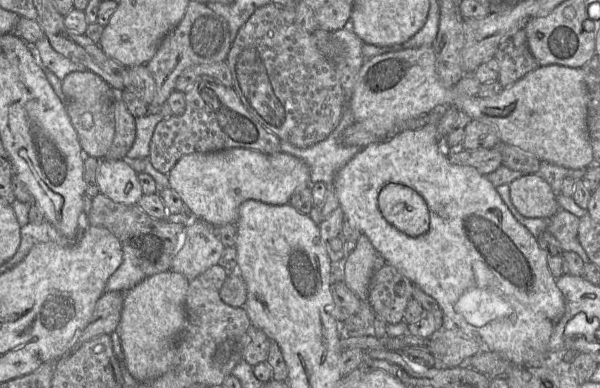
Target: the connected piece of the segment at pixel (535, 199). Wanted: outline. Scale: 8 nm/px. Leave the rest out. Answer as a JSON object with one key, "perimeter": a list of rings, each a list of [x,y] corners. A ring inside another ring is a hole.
{"perimeter":[[[535,173],[522,175],[509,186],[514,207],[525,217],[550,219],[560,209],[550,185]]]}

